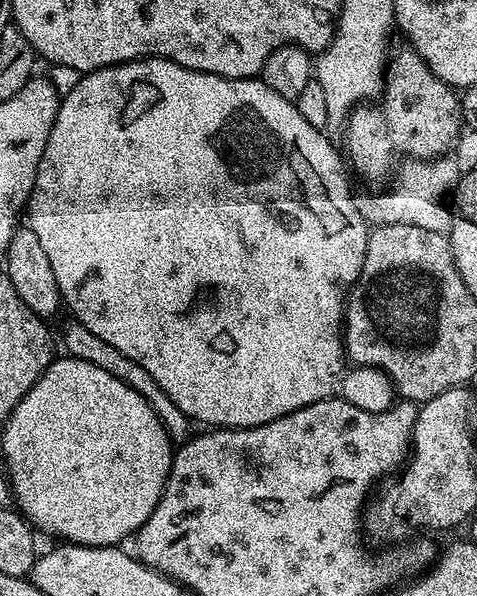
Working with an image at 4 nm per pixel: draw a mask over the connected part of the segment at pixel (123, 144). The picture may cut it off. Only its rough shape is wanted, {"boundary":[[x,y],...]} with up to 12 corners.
{"boundary":[[164,57],[62,94],[25,221],[192,422],[380,413],[324,130]]}

